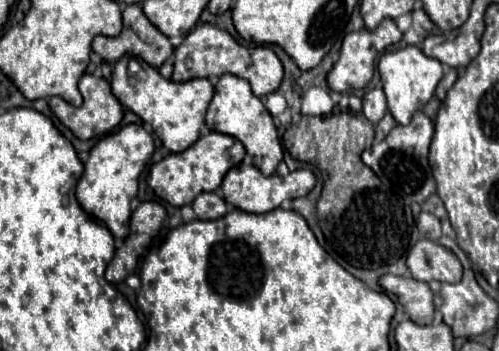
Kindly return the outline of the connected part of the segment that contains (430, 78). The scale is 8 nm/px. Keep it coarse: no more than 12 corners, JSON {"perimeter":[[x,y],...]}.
{"perimeter":[[417,46],[377,68],[389,112],[403,126],[431,100],[441,62]]}

